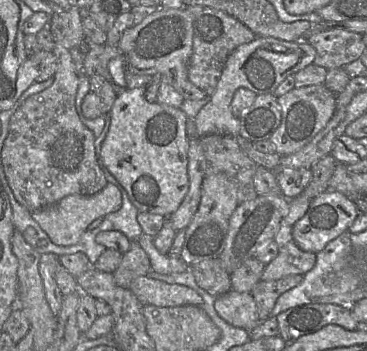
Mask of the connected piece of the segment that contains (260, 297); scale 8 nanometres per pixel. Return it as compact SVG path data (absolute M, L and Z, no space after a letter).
M295 274L278 280L260 280L250 293L230 290L218 296L214 307L230 325L251 331L270 317L278 297L299 285L302 279L302 275Z

